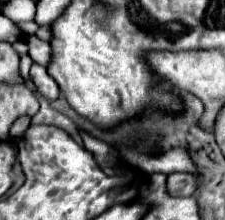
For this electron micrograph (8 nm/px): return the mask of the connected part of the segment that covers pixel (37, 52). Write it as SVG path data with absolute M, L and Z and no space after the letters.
M25 35L25 43L29 47L29 55L35 63L47 67L49 63L49 57L51 57L51 49L49 49L49 43L43 43L41 39L37 39L35 35Z

